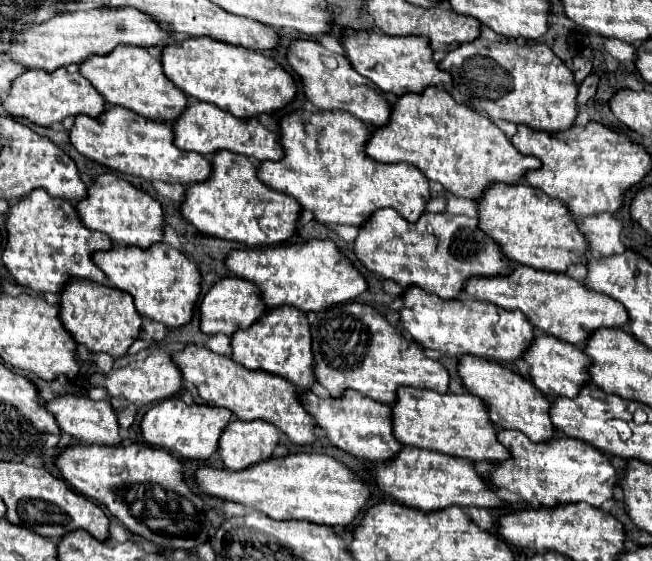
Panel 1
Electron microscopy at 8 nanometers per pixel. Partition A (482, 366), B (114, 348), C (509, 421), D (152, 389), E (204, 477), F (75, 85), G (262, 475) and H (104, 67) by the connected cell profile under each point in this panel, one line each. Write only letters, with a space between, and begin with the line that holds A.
A C
B
D
E G
F
H

